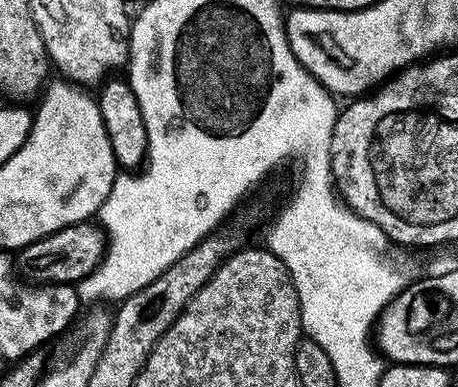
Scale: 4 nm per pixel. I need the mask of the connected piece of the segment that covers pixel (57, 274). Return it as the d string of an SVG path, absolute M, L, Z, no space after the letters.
M91 221L79 222L24 247L17 253L16 266L23 277L40 284L78 284L100 264L106 247L107 239L99 225Z

